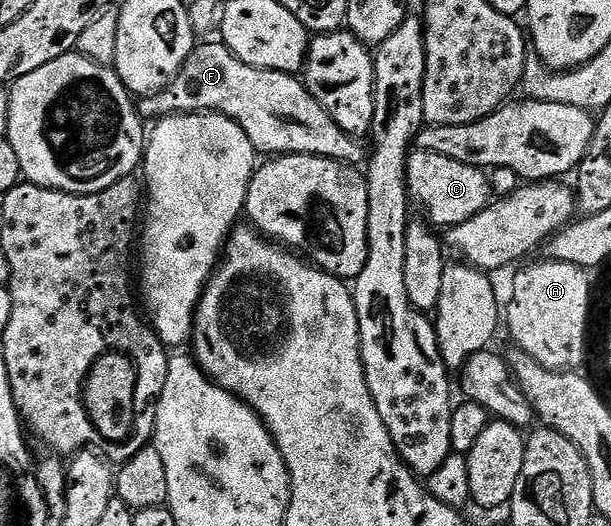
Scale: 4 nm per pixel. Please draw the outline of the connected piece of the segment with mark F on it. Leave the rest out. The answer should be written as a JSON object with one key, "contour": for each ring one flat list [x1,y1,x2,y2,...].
{"contour":[[222,43,196,44,177,76,159,93,142,98,137,108,144,119,173,117,176,113,223,113,249,135,256,151,267,153,263,155,304,153,344,163,359,163,365,157,365,149,363,153,359,146,362,144,337,127,329,111,309,95,298,76,250,66]]}

